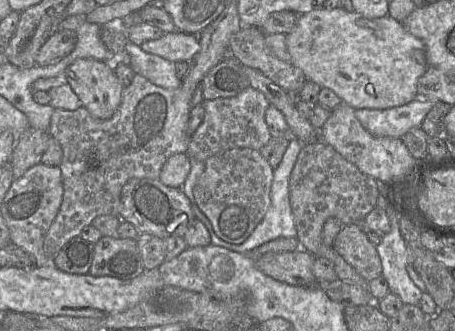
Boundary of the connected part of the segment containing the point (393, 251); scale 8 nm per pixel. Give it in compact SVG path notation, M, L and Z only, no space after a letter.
M385 208L390 219L391 230L384 235L382 242L376 246L377 253L382 264L382 276L386 279L389 292L397 295L404 305L418 305L423 295L421 290L414 284L406 271L408 265L408 247L401 235L395 232L395 217L391 210Z

